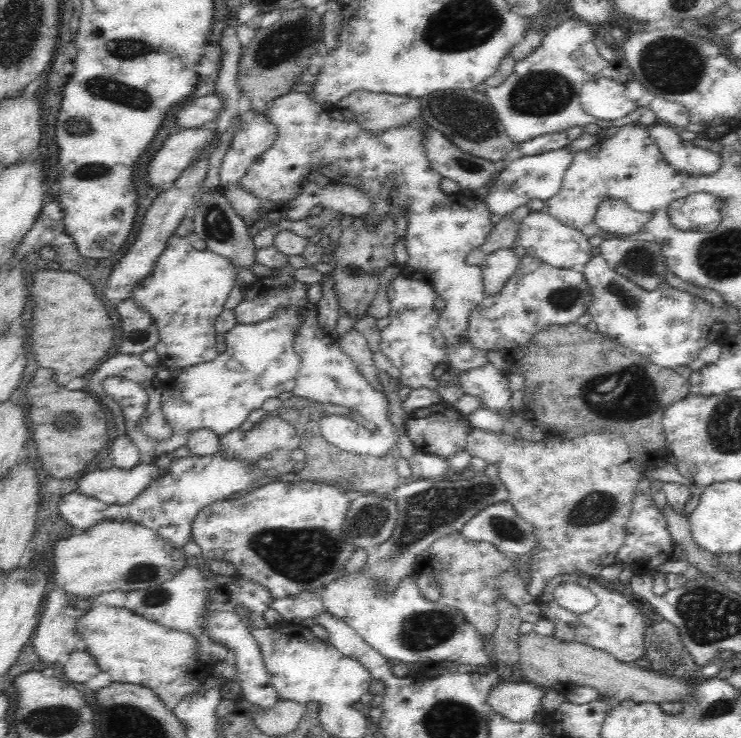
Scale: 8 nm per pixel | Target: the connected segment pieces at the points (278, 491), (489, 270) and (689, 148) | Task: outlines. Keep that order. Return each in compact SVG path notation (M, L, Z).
M270 482L238 499L213 502L202 508L203 512L192 524L191 540L201 548L204 557L232 562L238 577L266 585L276 599L301 590L318 590L342 576L345 564L354 553L342 528L342 518L348 506L344 495L344 490L327 484Z
M505 249L488 256L480 266L484 301L499 296L504 286L512 279L520 258L512 249Z
M656 124L647 129L649 137L658 147L664 162L676 172L686 176L709 175L718 170L720 155L683 140L675 129Z

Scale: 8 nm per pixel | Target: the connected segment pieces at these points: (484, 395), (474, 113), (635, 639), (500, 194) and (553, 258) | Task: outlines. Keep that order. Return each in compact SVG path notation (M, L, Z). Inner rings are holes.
M476 366L466 372L457 371L456 386L462 393L484 399L486 408L503 413L510 395L509 372L491 366Z
M437 90L426 95L426 98L422 97L419 99L422 102L422 118L464 152L496 162L514 148L515 142L510 140L502 121L496 116L490 99L474 90L470 92L468 90ZM426 102L438 102L438 104L426 104Z
M564 576L552 577L542 589L540 596L536 601L541 608L541 616L552 622L555 633L553 637L562 642L578 642L603 650L608 654L615 656L620 662L637 662L644 657L646 636L646 621L640 614L640 609L634 605L634 600L624 598L618 592L610 592L600 586L600 610L590 610L586 614L574 615L567 610L561 609L553 597L553 590L564 583Z
M567 147L552 150L544 154L520 157L512 162L510 168L499 173L500 178L495 180L483 202L494 216L506 218L520 206L527 206L530 200L545 201L553 197L560 188L563 174L573 157Z
M544 211L529 213L526 218L521 220L515 245L526 250L527 256L541 261L547 266L580 271L582 274L591 260L592 248L589 241L574 227L564 226Z

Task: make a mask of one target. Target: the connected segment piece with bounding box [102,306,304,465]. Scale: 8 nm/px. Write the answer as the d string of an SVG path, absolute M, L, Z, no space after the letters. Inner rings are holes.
M284 306L260 322L237 323L221 336L226 344L226 350L222 353L208 362L172 371L164 381L161 396L163 415L172 427L172 438L166 442L156 443L145 438L135 426L147 401L145 389L124 376L104 378L102 390L122 411L125 435L139 450L138 465L153 464L160 456L182 448L189 434L196 430L208 429L218 437L232 430L240 430L248 416L260 409L266 400L292 391L301 368L300 356L294 349L294 338L304 324L303 314L296 306Z

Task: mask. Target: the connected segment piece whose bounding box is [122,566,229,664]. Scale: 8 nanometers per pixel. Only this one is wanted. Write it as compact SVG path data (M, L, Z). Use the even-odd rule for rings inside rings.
M196 566L184 567L168 582L163 582L156 587L146 587L144 590L127 592L122 608L131 610L134 614L150 622L155 622L168 630L190 634L195 638L196 652L200 659L211 661L214 664L226 662L229 658L229 650L201 633L201 620L203 619L201 618L201 610L203 609L205 594L214 585L216 585L214 581L208 580L198 573Z

